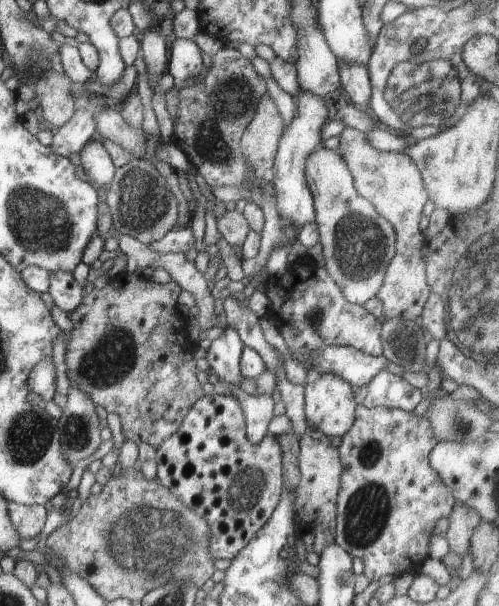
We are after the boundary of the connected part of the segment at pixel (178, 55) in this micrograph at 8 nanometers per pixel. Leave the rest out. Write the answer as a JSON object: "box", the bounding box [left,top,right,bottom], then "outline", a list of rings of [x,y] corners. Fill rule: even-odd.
{"box":[168,38,205,84],"outline":[[[177,38],[172,47],[168,60],[168,73],[177,84],[182,84],[190,77],[196,78],[205,69],[202,64],[202,53],[194,39]]]}

